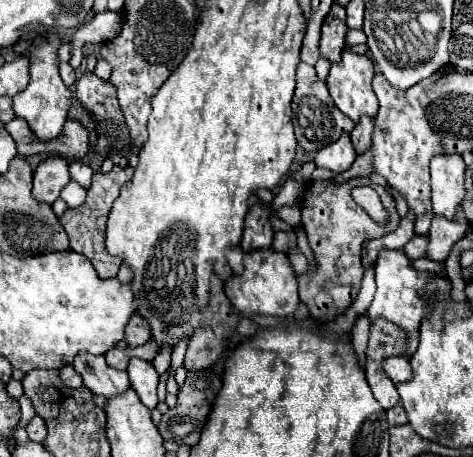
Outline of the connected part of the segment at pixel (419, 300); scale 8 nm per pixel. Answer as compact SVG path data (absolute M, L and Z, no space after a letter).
M401 249L379 251L377 263L375 263L375 281L377 281L377 291L375 291L375 299L371 301L367 309L367 317L371 319L371 323L377 319L385 319L397 325L407 335L407 357L411 357L419 345L419 323L431 315L433 305L437 301L449 299L451 283L449 279L439 277L435 273L415 271L411 267L411 261Z

